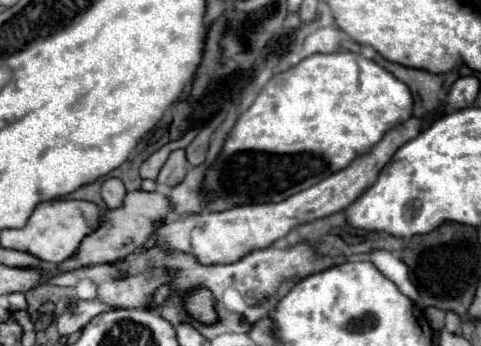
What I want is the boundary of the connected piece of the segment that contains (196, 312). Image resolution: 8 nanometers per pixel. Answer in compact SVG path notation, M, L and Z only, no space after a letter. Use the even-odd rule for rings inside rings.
M197 289L189 295L185 295L185 303L187 303L187 311L201 323L213 323L217 321L217 315L215 315L215 301L213 301L213 295L209 293L209 289Z

